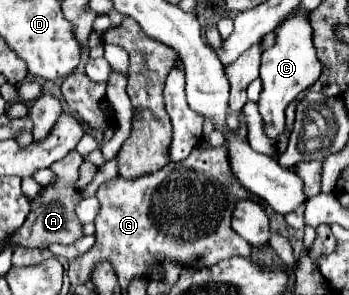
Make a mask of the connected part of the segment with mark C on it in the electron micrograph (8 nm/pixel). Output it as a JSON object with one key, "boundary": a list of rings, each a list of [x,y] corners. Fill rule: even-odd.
{"boundary":[[[294,16],[286,20],[278,30],[276,30],[276,44],[262,52],[262,64],[260,64],[260,80],[264,84],[260,100],[258,100],[258,112],[262,116],[264,132],[272,142],[274,148],[274,158],[280,156],[278,152],[278,142],[282,134],[286,132],[286,118],[284,118],[284,108],[304,90],[308,90],[316,78],[320,76],[322,68],[318,64],[314,44],[312,44],[312,26],[310,20],[304,16]]]}

